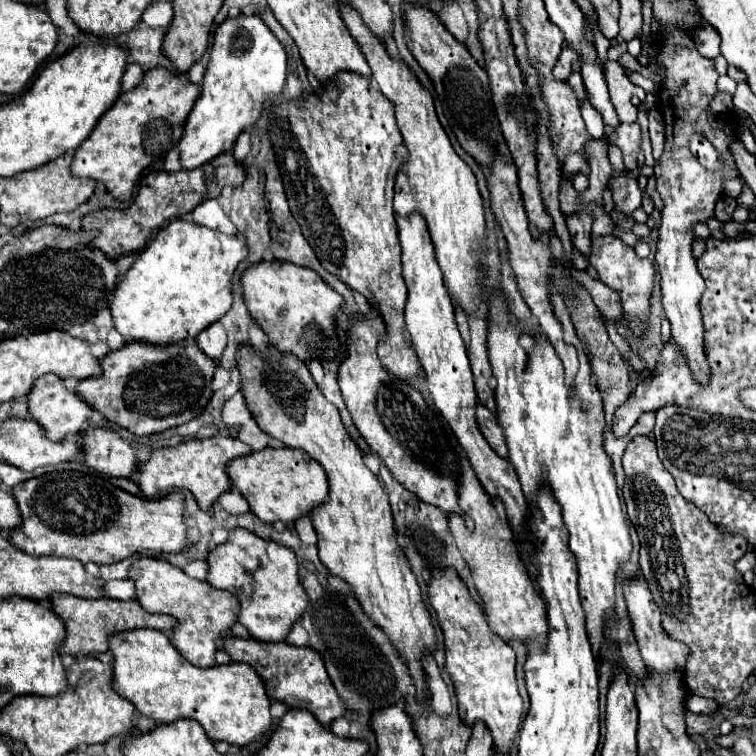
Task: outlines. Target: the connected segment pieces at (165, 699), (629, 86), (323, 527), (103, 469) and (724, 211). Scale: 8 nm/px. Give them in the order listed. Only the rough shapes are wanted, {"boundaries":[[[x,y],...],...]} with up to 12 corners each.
{"boundaries":[[[157,629],[115,633],[113,685],[157,723],[249,745],[269,695],[247,663],[207,669]],[[619,61],[605,63],[611,103],[621,123],[637,121],[631,97],[643,101],[644,89],[633,85]],[[237,349],[259,429],[329,481],[309,517],[417,685],[435,629],[389,499],[303,361]],[[89,427],[83,465],[109,477],[129,477],[137,451],[115,431]],[[723,196],[715,206],[715,217],[732,220],[737,207],[735,199]]]}

